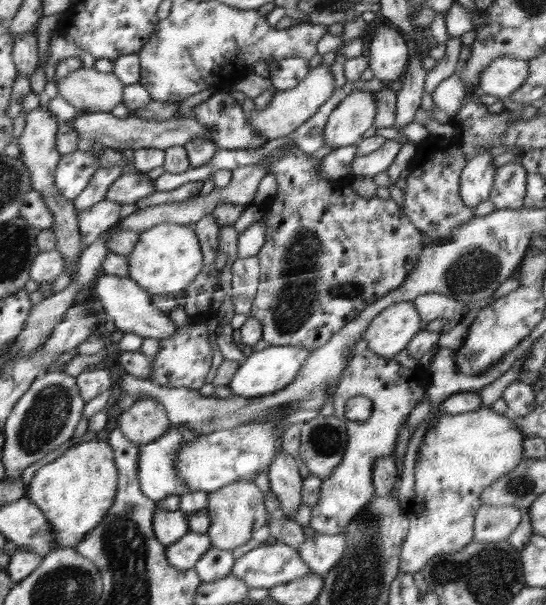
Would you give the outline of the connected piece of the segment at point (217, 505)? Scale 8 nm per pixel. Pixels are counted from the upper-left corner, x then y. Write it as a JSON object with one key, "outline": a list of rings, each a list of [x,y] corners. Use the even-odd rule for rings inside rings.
{"outline":[[[241,480],[207,494],[208,504],[204,512],[209,515],[209,528],[206,533],[211,539],[212,546],[219,550],[233,551],[245,545],[253,538],[253,532],[270,520],[265,509],[263,492],[254,482]]]}

